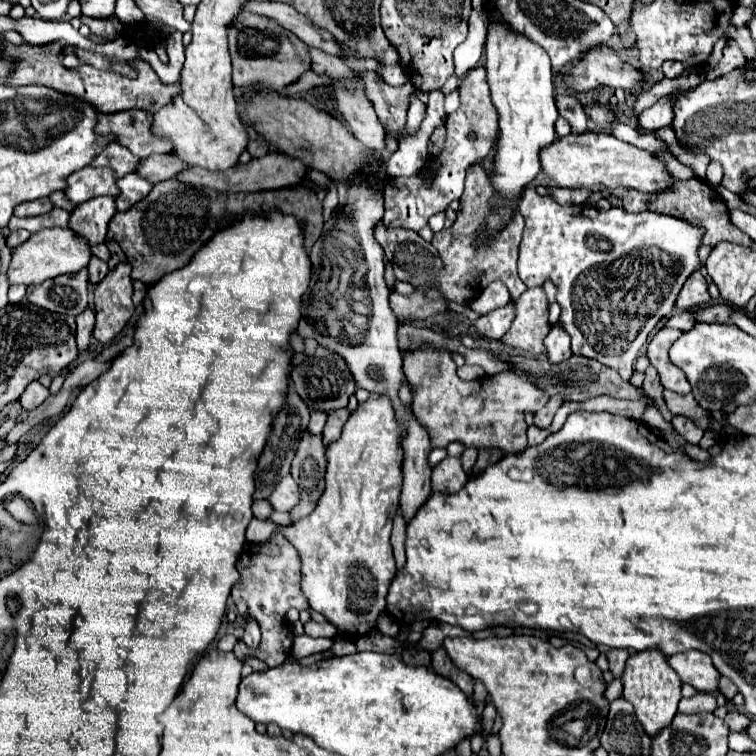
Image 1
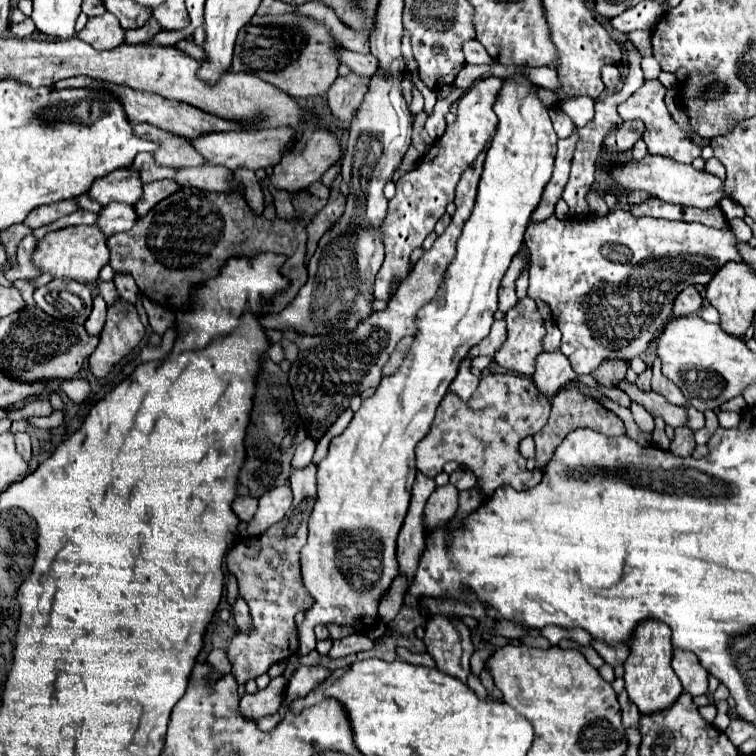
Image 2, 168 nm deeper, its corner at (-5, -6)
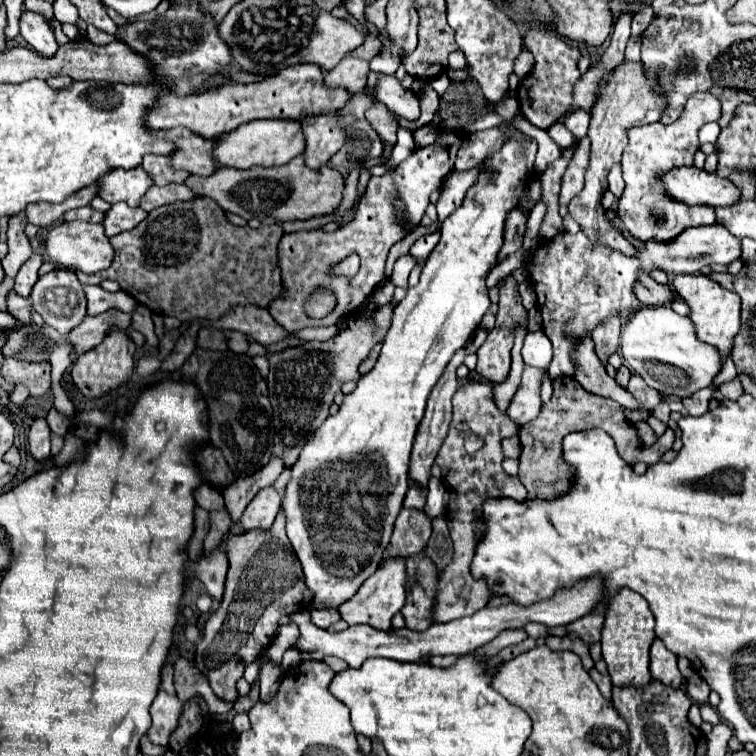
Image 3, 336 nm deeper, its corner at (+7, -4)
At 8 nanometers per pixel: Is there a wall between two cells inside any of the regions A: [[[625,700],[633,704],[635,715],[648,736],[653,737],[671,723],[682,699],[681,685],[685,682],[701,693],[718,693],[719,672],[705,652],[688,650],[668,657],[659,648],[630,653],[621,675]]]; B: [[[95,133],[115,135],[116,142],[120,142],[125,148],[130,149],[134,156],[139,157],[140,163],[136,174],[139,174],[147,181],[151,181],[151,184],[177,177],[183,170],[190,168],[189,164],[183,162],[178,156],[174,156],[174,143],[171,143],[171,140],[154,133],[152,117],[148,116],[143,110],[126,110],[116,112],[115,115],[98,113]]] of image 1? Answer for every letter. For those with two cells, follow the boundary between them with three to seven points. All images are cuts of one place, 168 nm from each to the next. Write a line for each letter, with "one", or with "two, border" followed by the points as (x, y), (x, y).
A: two, border (668, 657), (667, 662), (683, 682)
B: two, border (172, 153), (151, 154), (140, 159)

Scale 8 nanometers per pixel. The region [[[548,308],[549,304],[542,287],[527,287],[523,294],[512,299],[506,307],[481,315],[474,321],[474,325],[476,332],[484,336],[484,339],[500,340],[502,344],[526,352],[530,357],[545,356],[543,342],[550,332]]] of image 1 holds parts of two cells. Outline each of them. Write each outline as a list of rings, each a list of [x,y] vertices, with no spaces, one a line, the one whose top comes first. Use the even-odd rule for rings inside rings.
[[[527,287],[511,303],[515,312],[514,319],[500,341],[526,352],[530,357],[545,356],[543,342],[550,332],[549,304],[545,291],[542,287]]]
[[[512,303],[481,315],[474,321],[476,332],[484,336],[484,339],[500,340],[509,331],[514,315]]]

